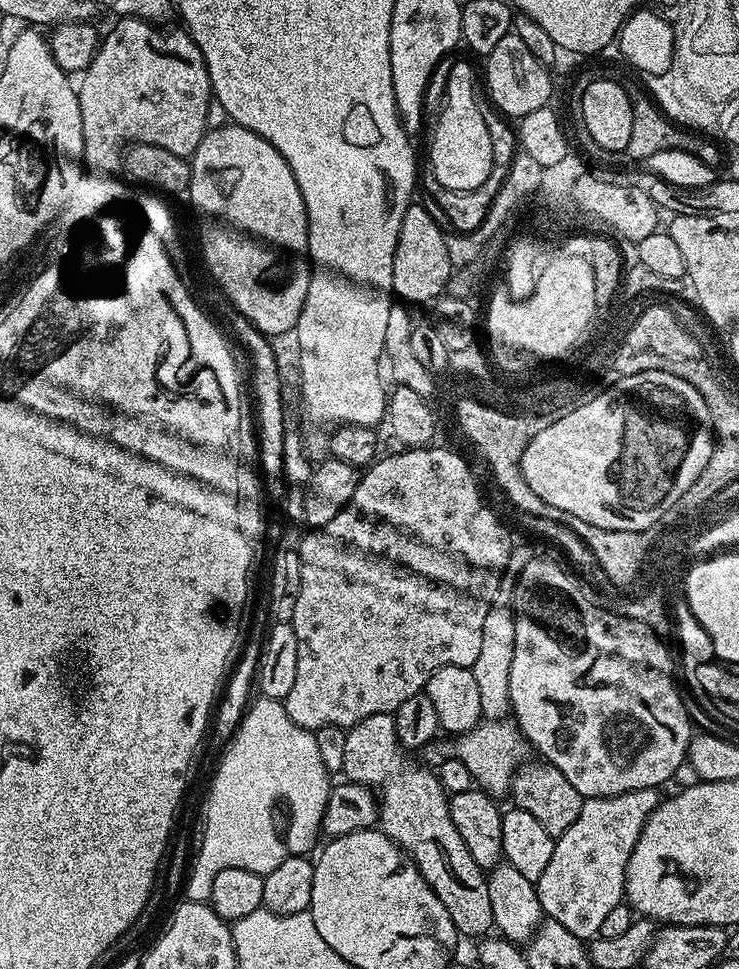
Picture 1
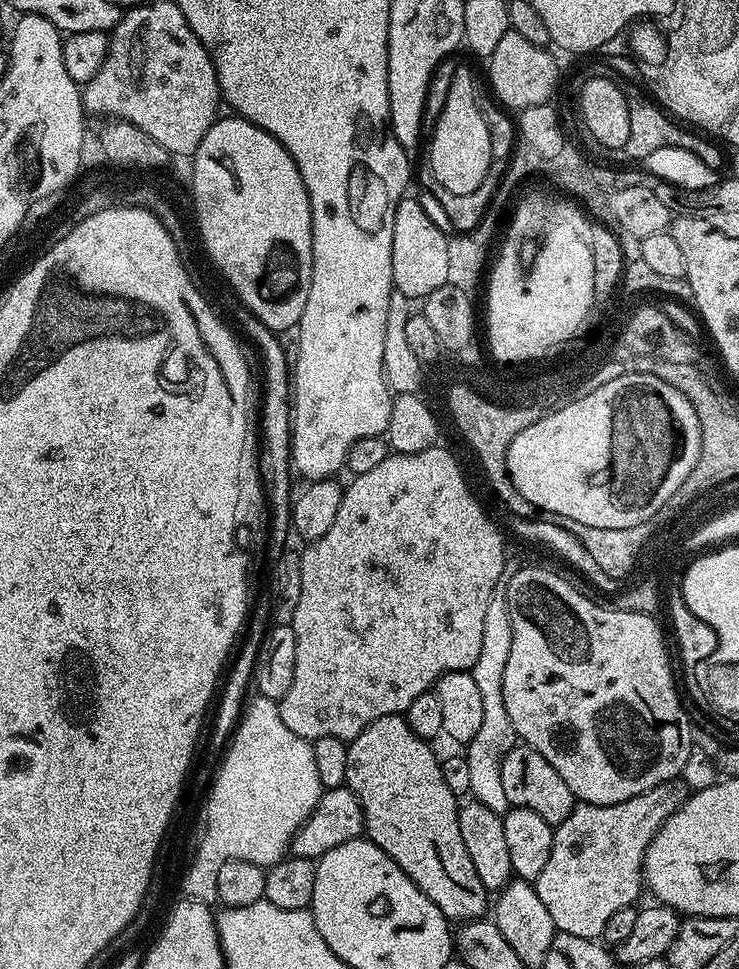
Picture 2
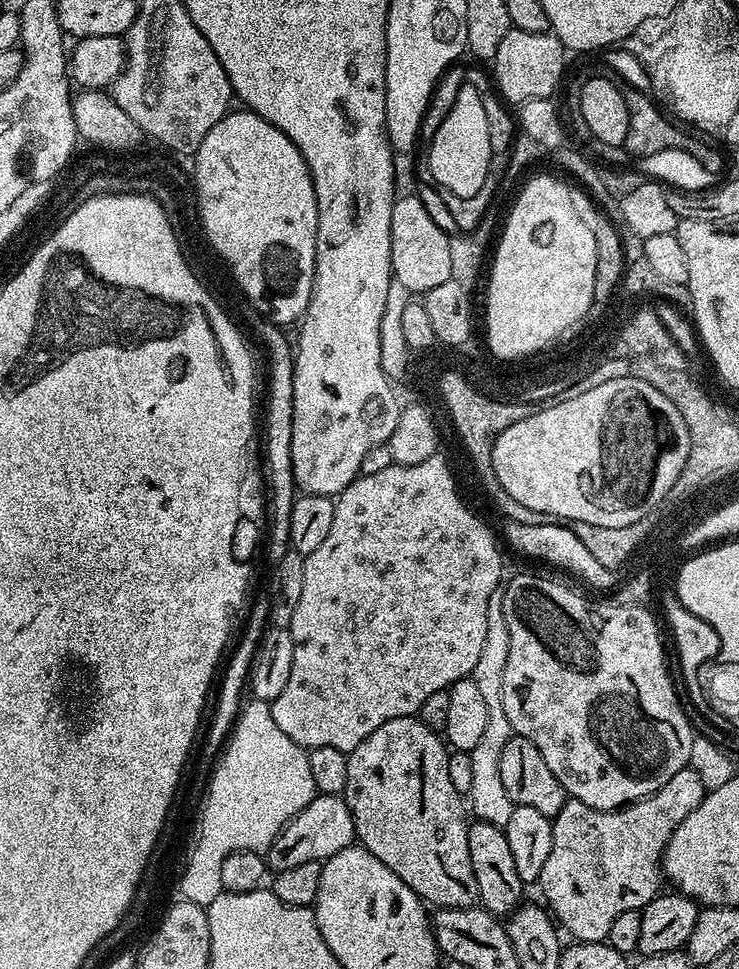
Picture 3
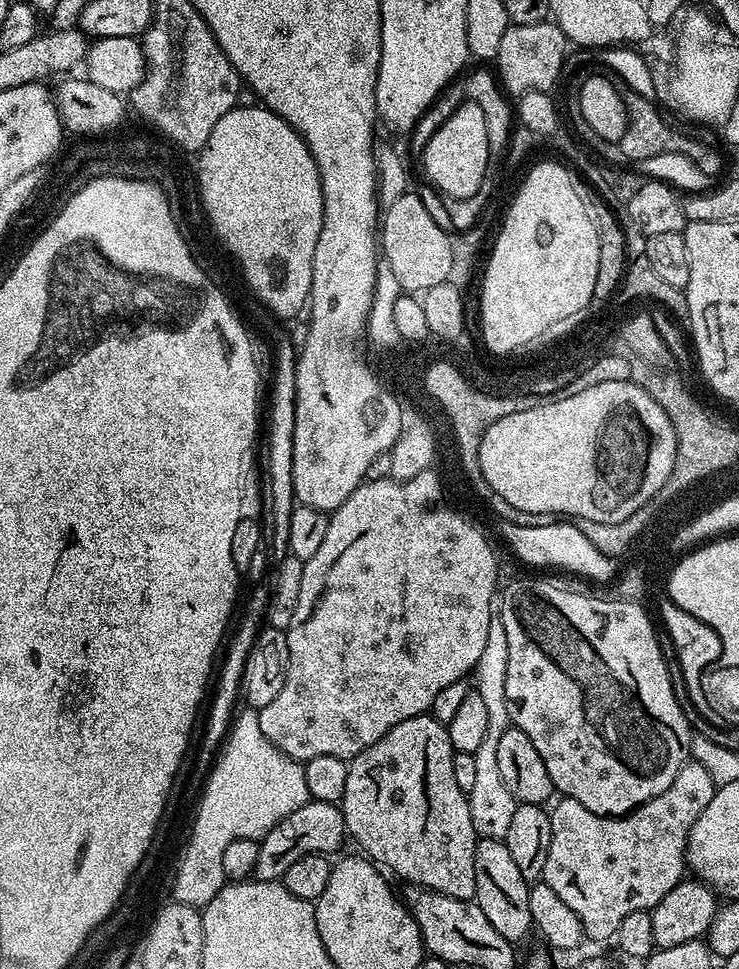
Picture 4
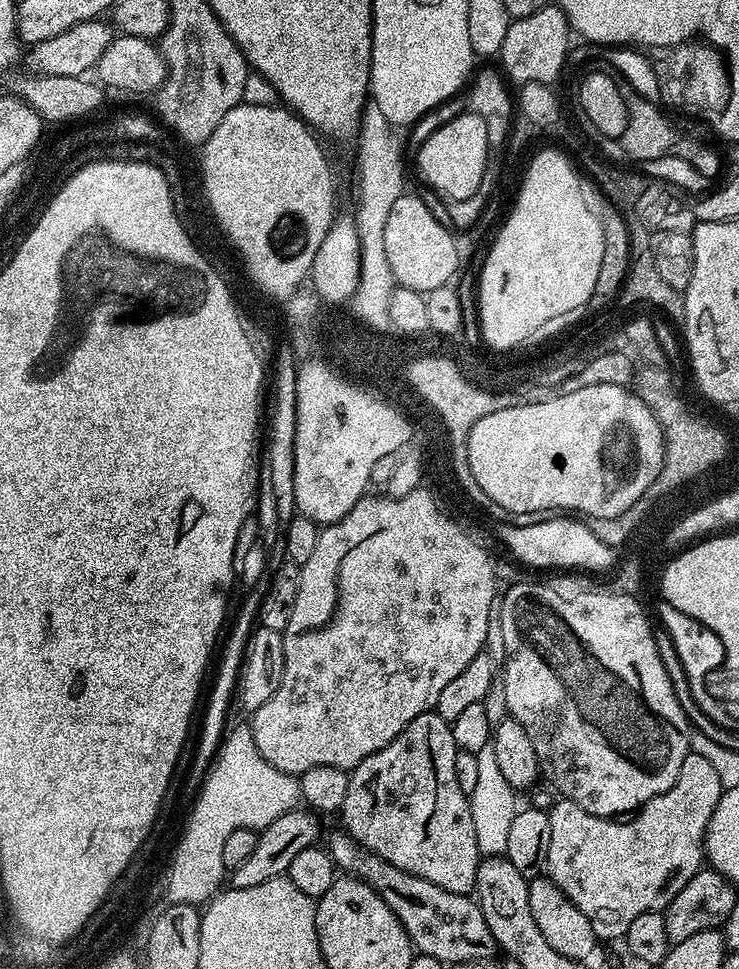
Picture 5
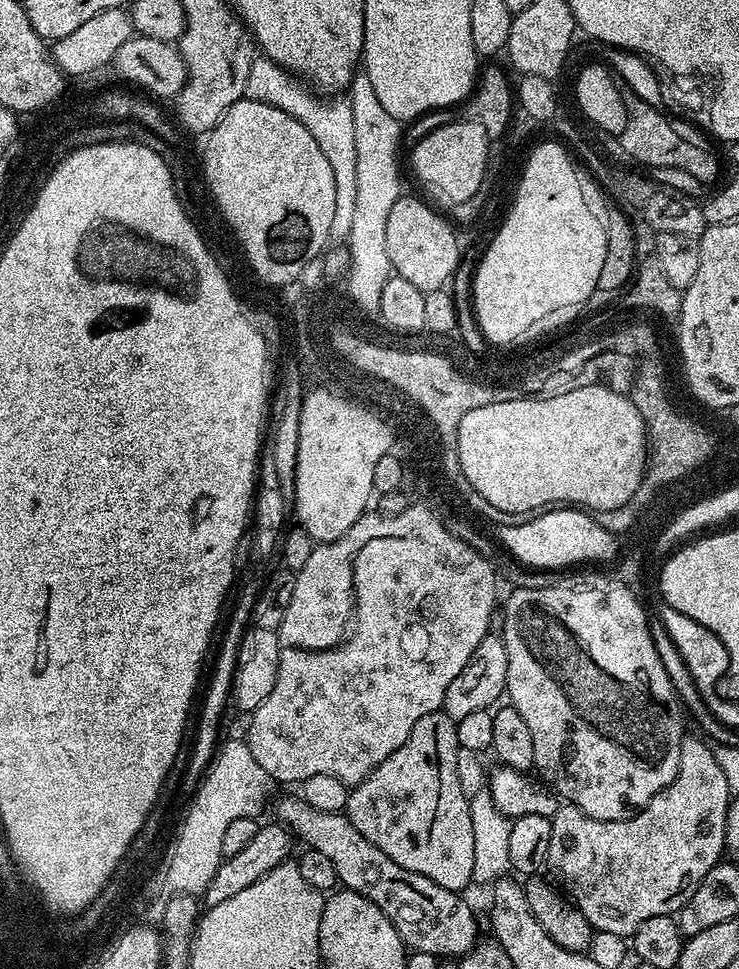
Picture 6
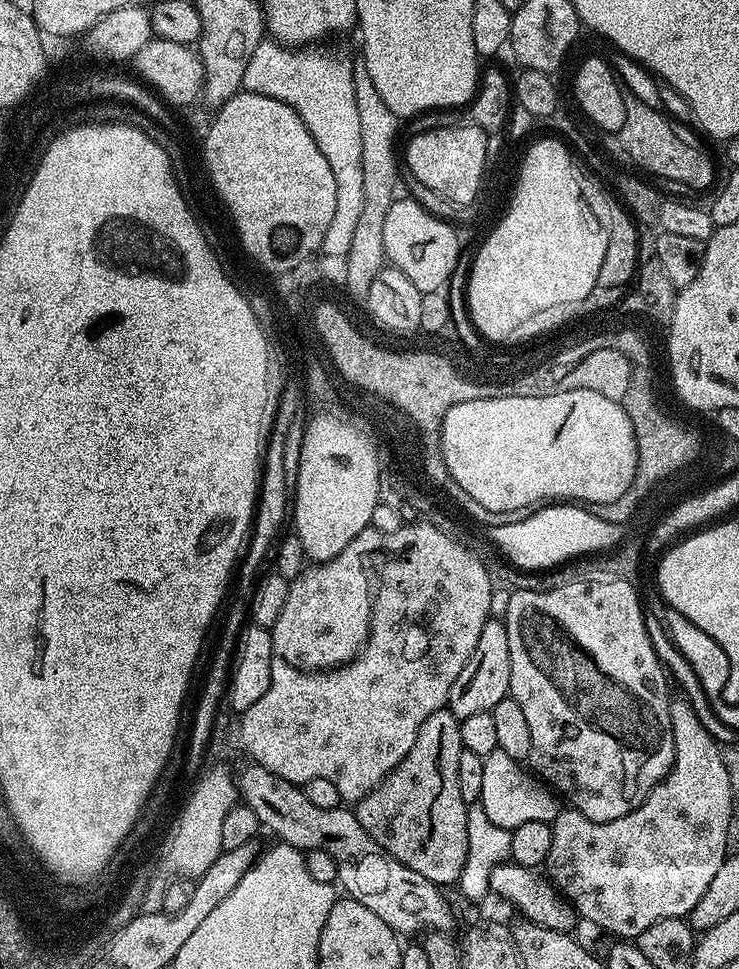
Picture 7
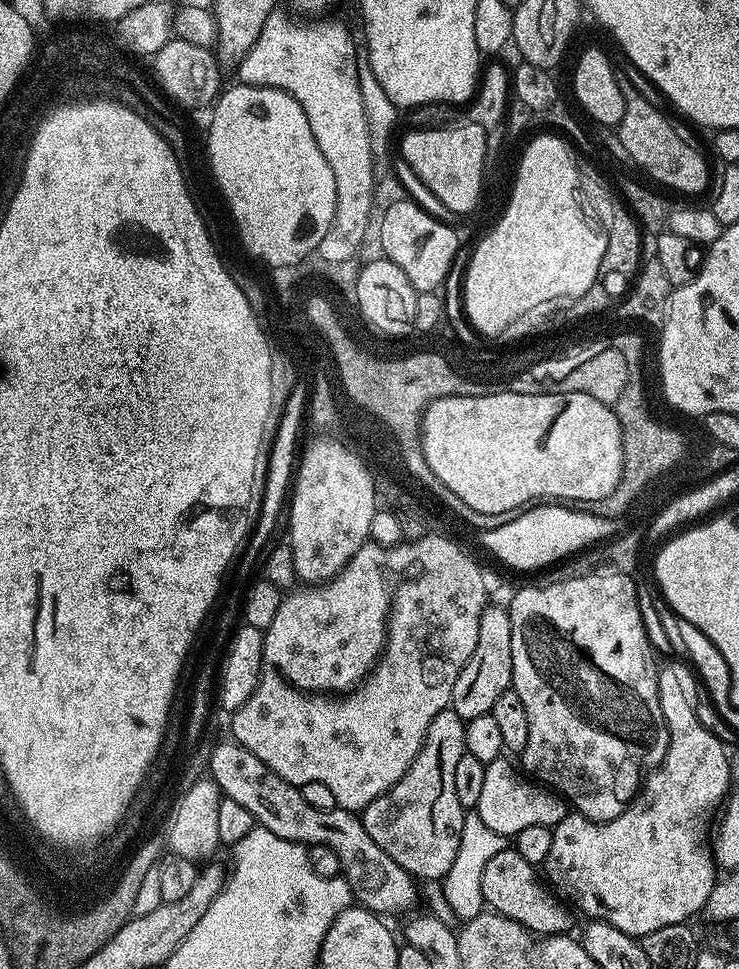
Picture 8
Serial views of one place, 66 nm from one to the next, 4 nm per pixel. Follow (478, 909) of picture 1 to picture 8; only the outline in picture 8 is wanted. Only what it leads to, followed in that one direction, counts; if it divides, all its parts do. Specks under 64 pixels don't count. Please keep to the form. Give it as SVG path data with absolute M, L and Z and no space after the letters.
M450 706L442 709L438 718L430 722L422 750L418 750L410 770L406 770L386 794L374 798L362 813L366 834L370 834L402 870L420 882L443 881L458 855L466 809L458 802L458 793L454 791L454 766L458 766L458 758L462 758L465 751L465 723Z

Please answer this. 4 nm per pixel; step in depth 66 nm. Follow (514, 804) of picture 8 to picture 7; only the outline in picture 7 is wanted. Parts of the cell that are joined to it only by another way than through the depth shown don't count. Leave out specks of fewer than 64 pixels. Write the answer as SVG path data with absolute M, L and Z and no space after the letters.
M500 749L484 757L480 804L486 811L486 816L496 826L502 826L508 831L527 822L552 823L559 819L562 812L559 795L538 776L523 768L525 767L521 761L510 757L510 754Z

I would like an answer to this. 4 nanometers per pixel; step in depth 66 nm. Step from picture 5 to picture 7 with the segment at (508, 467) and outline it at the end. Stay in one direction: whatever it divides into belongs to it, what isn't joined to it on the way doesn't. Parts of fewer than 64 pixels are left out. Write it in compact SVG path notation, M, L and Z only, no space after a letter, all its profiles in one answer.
M566 390L565 393L547 394L546 397L482 398L480 401L462 402L451 406L446 412L441 423L441 453L445 456L446 468L454 482L458 482L474 502L486 506L486 510L491 512L502 512L509 506L528 510L541 502L579 502L584 506L597 506L602 503L614 503L630 489L636 464L634 434L634 426L626 414L623 403L605 398L604 395L598 394L598 390Z

